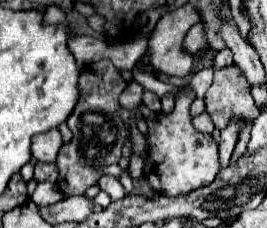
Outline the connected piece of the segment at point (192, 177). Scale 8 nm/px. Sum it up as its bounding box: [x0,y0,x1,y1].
[144,94,220,196]

